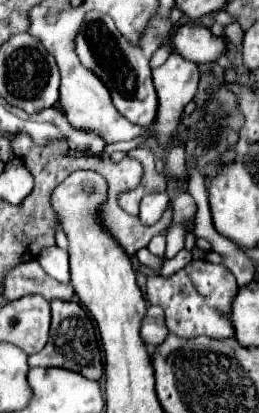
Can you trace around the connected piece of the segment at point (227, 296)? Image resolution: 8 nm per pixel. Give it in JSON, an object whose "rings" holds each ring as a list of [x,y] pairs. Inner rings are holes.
{"rings":[[[193,260],[183,270],[173,276],[157,276],[147,280],[147,300],[165,310],[165,320],[169,332],[179,338],[209,336],[215,340],[233,338],[235,328],[231,324],[231,304],[237,296],[239,286],[233,274],[221,266],[207,260]]]}

